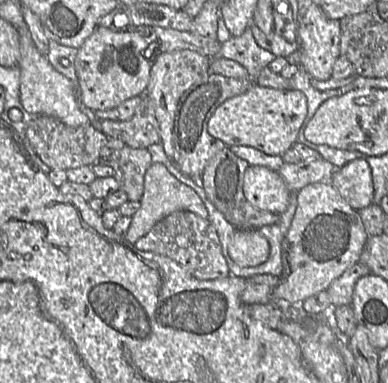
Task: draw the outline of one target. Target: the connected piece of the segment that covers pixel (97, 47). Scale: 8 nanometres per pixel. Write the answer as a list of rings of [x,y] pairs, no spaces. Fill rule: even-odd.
[[[97,26],[77,49],[74,61],[82,102],[92,111],[117,108],[122,102],[145,93],[153,61],[160,53],[157,45],[126,30],[112,31]]]

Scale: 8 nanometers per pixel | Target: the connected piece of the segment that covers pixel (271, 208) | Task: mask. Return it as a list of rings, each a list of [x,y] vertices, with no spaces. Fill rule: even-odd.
[[[249,165],[245,171],[243,193],[257,209],[280,215],[288,206],[291,192],[276,171],[259,165]]]

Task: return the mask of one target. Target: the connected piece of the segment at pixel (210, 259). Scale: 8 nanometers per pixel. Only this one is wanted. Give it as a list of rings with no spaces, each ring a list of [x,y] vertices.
[[[190,211],[171,213],[134,244],[138,250],[151,251],[174,260],[198,280],[214,280],[231,275],[215,226],[207,218],[203,219]]]

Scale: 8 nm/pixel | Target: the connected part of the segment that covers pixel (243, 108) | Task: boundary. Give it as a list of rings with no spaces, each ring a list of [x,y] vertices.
[[[254,84],[246,92],[223,102],[208,122],[209,134],[228,147],[242,145],[268,155],[282,156],[297,142],[308,113],[305,94],[298,90],[279,90]]]

